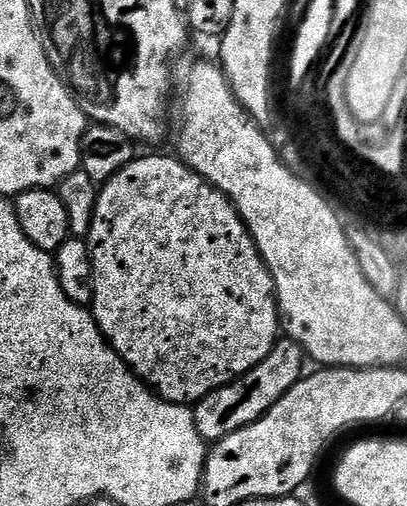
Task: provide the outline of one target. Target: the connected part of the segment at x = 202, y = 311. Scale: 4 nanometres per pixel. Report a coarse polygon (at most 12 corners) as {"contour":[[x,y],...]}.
{"contour":[[169,155],[98,190],[105,340],[196,405],[279,342],[240,213]]}

